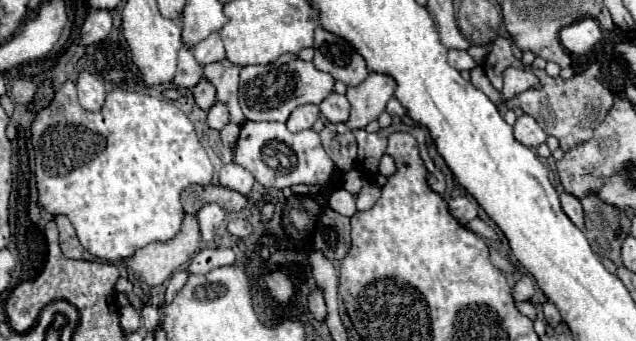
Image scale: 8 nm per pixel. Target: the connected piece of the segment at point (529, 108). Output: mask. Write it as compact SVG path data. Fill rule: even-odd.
M535 69L535 75L543 83L543 87L525 91L525 93L517 95L515 99L505 101L505 107L507 109L521 107L527 115L531 115L539 123L539 127L547 135L555 135L559 139L563 151L569 151L569 149L577 147L579 143L589 141L593 137L595 127L607 117L607 113L613 107L613 93L605 85L601 85L595 79L595 75L591 75L589 71L583 71L571 79L549 77L541 69Z

